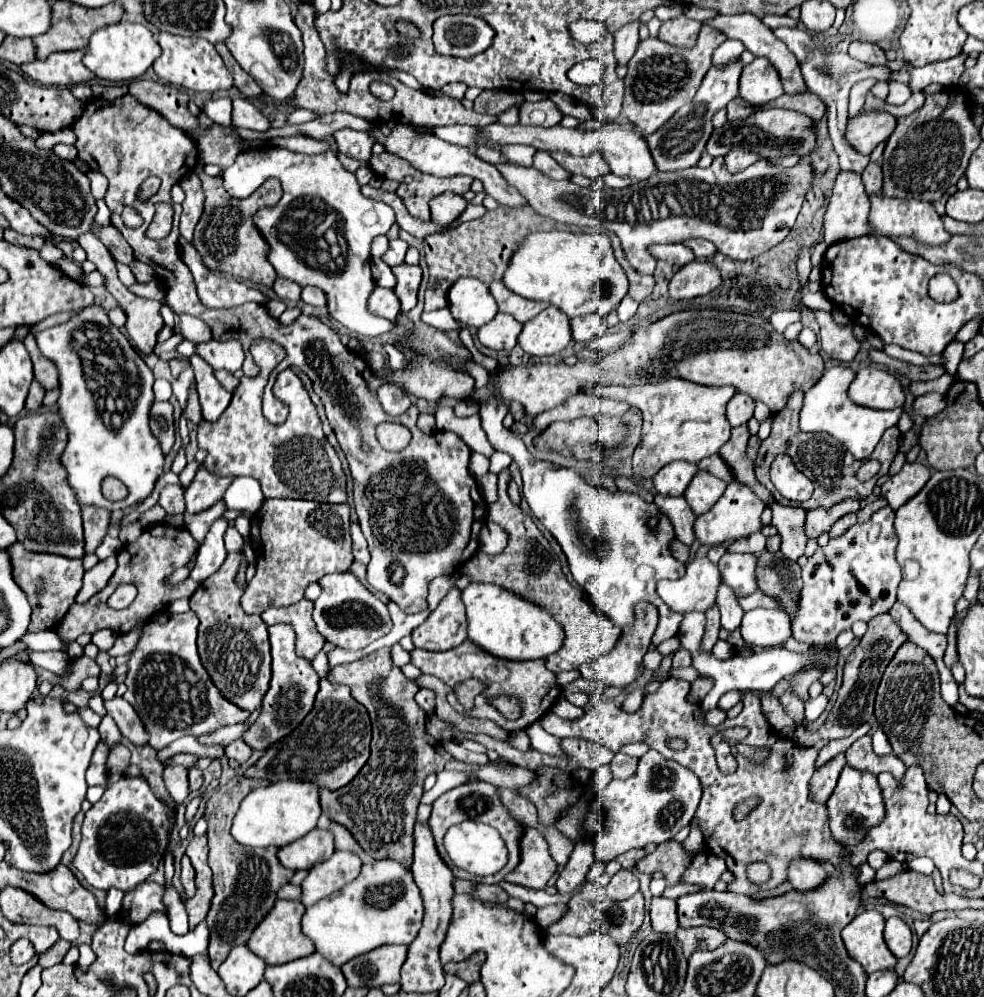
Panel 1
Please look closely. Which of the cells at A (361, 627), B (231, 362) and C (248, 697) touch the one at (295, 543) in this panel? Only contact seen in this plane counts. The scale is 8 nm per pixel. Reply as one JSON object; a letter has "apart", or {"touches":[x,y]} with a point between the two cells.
{"A":{"touches":[332,573]},"B":"apart","C":{"touches":[242,606]}}

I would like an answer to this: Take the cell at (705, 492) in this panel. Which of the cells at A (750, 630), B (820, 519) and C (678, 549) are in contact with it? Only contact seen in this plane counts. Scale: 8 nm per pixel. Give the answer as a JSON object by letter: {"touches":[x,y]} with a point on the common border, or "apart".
{"A":"apart","B":"apart","C":"apart"}

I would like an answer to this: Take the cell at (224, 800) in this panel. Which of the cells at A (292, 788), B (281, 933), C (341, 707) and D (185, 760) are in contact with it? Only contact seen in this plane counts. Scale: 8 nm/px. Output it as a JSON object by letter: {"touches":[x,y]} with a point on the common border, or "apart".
{"A":{"touches":[234,818]},"B":{"touches":[260,921]},"C":{"touches":[259,778]},"D":"apart"}

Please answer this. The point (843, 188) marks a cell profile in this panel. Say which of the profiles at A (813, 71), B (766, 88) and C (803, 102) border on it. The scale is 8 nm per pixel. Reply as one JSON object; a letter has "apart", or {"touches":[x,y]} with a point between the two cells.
{"A":{"touches":[851,171]},"B":"apart","C":"apart"}

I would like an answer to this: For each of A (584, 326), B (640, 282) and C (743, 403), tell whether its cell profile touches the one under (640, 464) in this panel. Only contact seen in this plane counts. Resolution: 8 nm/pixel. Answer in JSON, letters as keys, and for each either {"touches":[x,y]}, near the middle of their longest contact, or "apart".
{"A":"apart","B":"apart","C":{"touches":[725,411]}}

